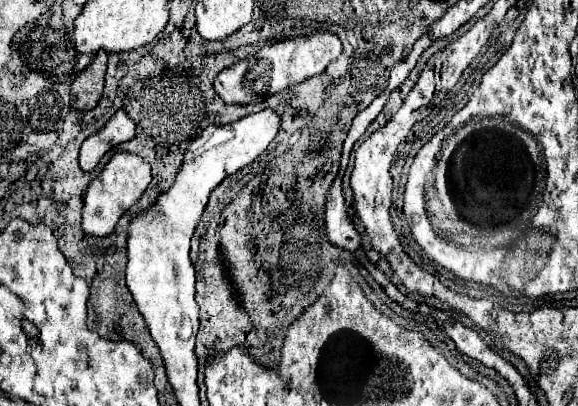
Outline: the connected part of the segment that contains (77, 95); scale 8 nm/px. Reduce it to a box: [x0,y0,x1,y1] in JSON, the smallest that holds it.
[71,50,107,110]

